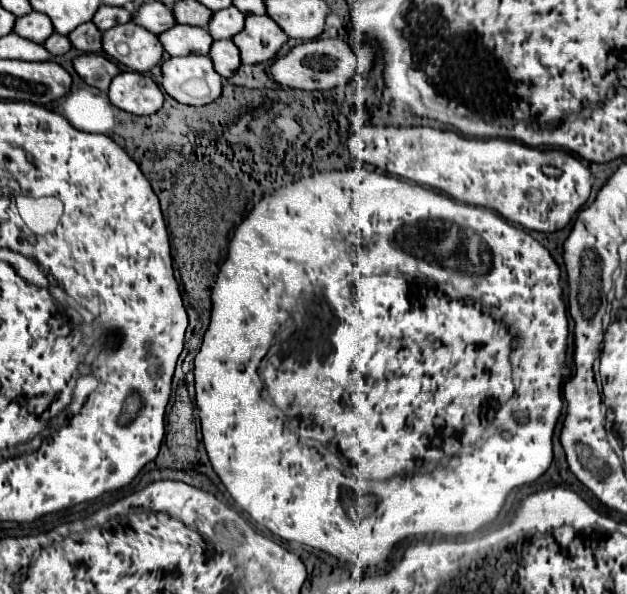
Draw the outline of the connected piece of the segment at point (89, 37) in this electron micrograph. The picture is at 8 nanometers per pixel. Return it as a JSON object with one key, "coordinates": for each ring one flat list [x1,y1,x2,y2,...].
{"coordinates":[[93,21,79,25,75,31,69,33,69,39,71,39,71,45,79,51,85,51,85,53,101,53,103,51,103,45,101,45,103,33,99,31,99,27,95,27]]}

